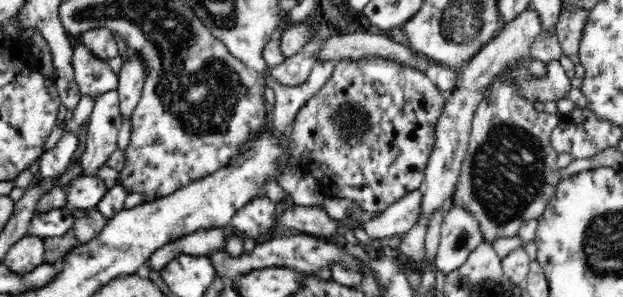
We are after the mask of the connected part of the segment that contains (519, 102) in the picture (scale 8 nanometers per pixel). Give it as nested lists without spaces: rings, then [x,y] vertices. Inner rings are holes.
[[[532,55],[511,59],[487,87],[485,99],[482,100],[473,119],[470,146],[464,157],[459,179],[455,188],[454,203],[462,204],[476,215],[480,228],[484,230],[484,241],[491,242],[495,237],[512,237],[517,235],[519,227],[529,219],[538,219],[552,200],[562,180],[558,168],[558,153],[552,148],[550,133],[558,124],[558,114],[541,112],[534,108],[532,101],[522,94],[522,88],[510,78],[510,73],[523,65],[533,75],[545,77],[549,74],[549,65]]]

